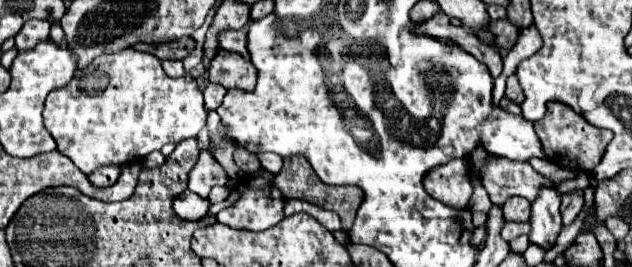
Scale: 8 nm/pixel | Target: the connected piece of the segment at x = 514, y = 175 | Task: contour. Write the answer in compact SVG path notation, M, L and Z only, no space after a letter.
M490 159L482 169L482 183L490 195L490 201L500 205L512 195L534 201L538 187L550 185L550 181L536 173L528 161L510 159Z

